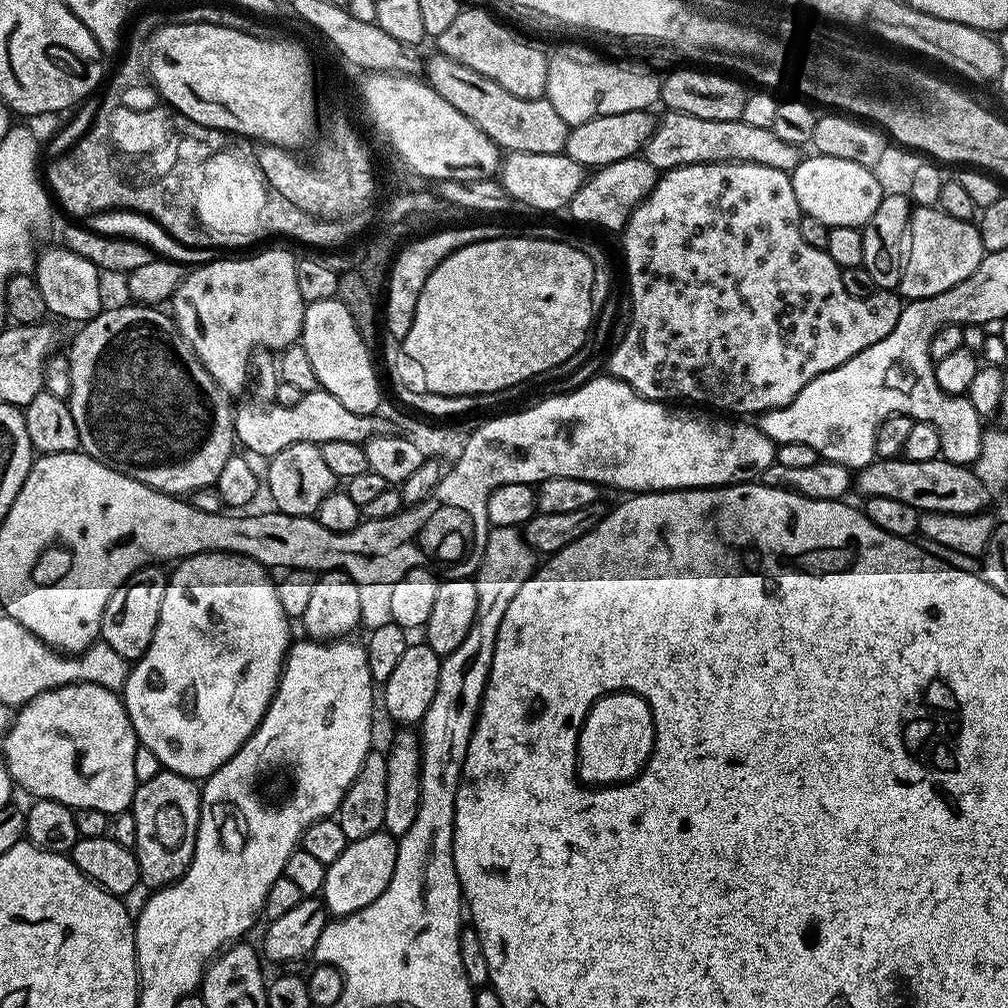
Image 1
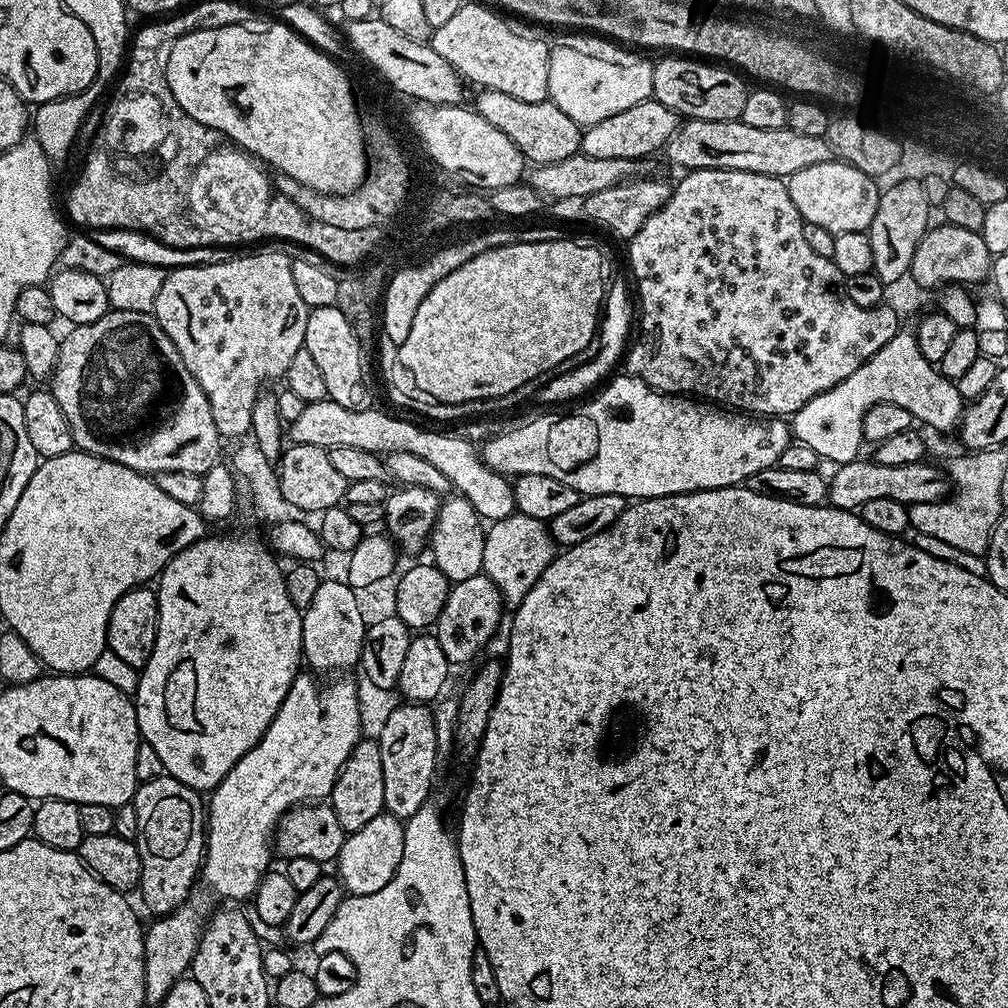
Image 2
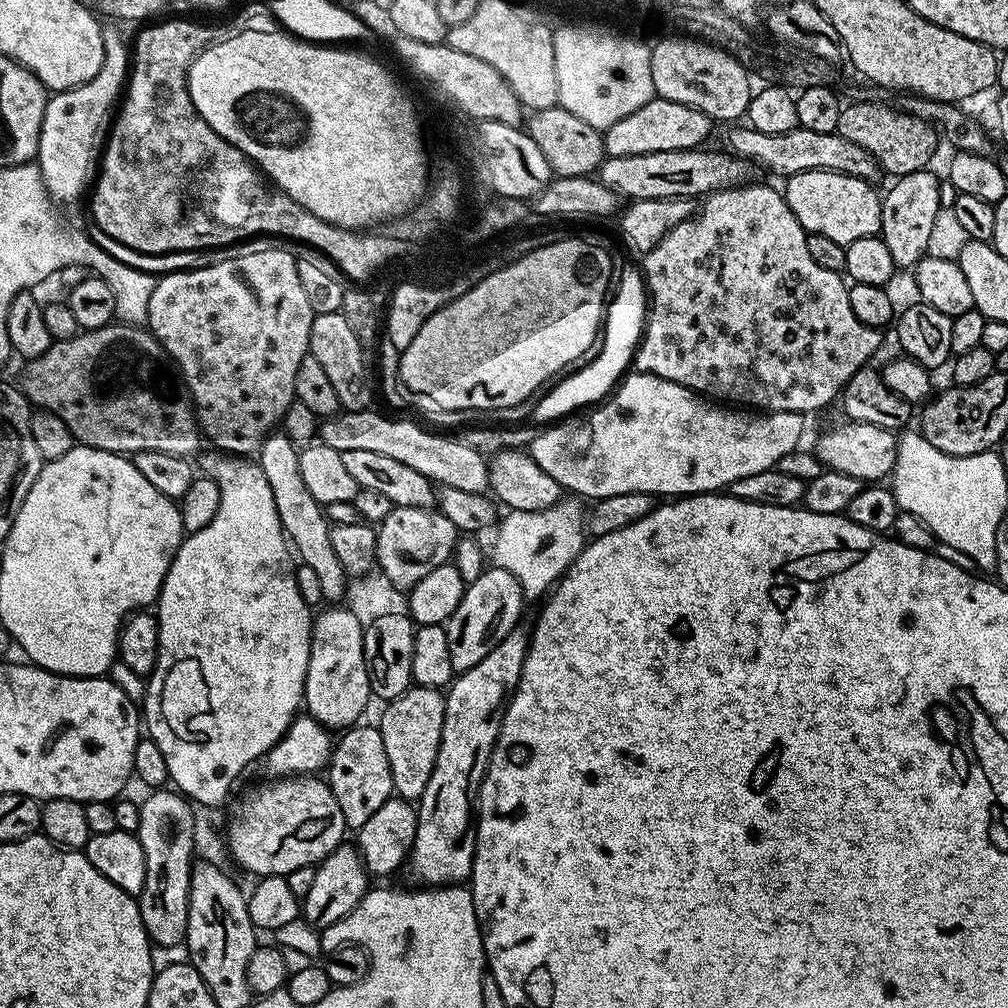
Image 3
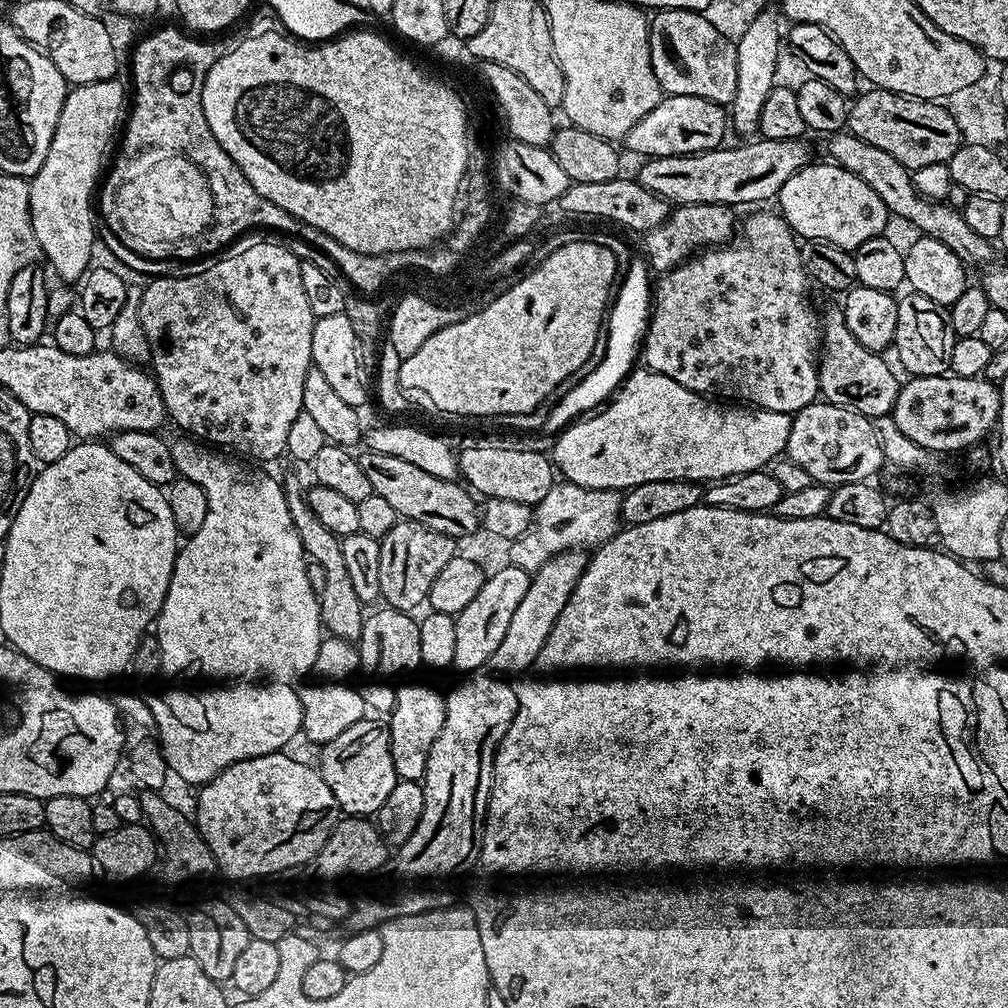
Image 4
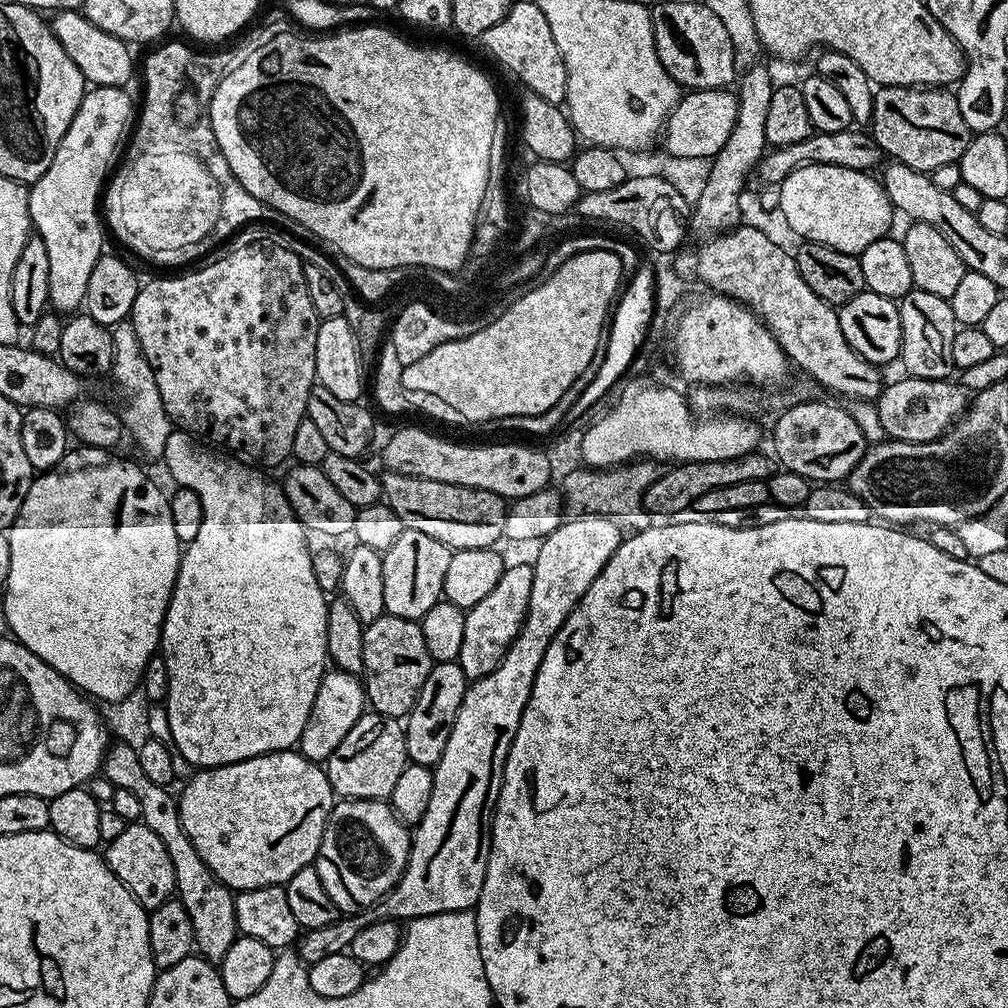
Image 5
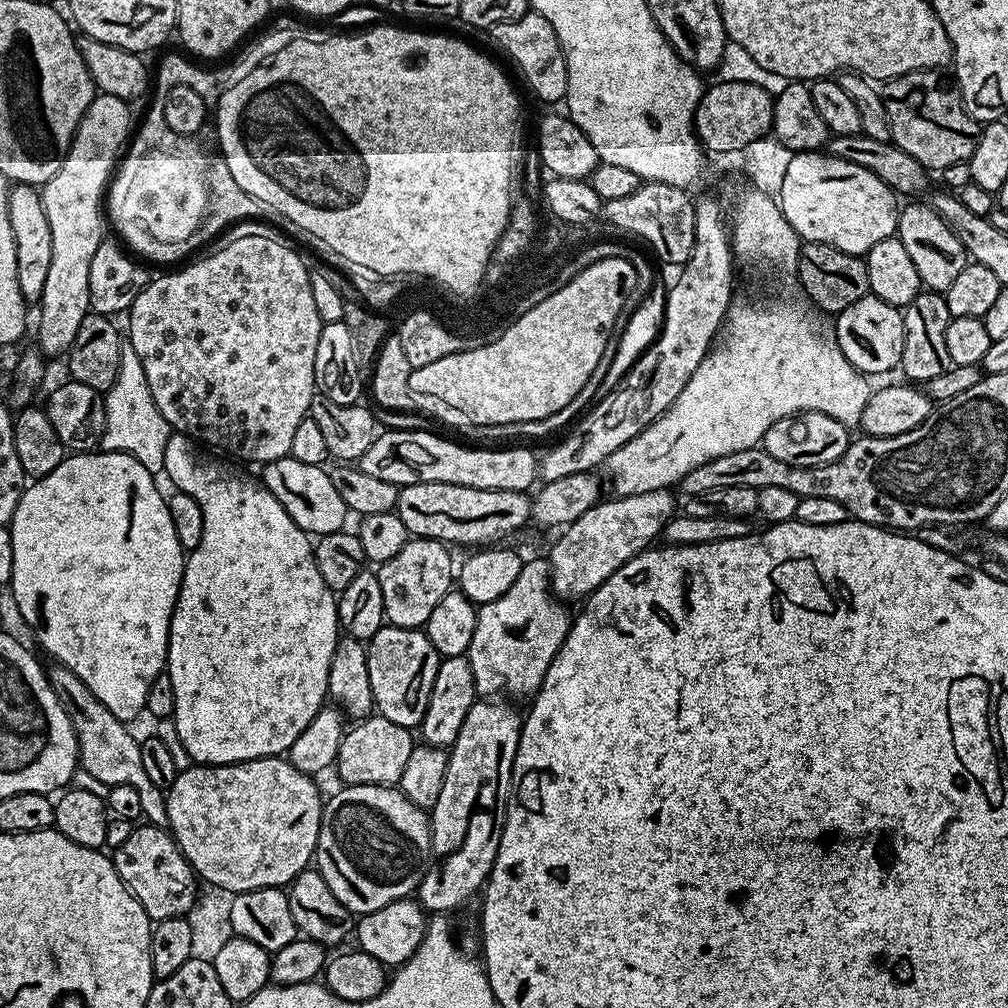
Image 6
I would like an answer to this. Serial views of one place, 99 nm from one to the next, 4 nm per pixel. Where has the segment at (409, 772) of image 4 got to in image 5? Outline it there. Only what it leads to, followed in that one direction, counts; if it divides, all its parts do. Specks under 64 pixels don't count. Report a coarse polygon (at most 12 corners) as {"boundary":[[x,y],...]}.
{"boundary":[[433,663],[404,724],[411,763],[440,761],[469,683]]}

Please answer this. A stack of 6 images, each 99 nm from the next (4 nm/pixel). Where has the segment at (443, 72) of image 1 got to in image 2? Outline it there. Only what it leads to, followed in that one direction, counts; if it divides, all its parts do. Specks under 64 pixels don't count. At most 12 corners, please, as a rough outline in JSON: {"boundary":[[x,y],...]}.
{"boundary":[[477,91],[474,111],[525,161],[580,152],[581,125],[551,100]]}

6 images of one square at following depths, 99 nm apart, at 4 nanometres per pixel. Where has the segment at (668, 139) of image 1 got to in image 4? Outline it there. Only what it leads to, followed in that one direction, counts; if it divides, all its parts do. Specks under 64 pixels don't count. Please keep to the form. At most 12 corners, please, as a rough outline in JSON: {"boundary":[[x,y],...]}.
{"boundary":[[847,130],[827,159],[862,178],[893,217],[940,240],[965,265],[989,263],[993,241],[960,210],[923,196],[912,172]]}

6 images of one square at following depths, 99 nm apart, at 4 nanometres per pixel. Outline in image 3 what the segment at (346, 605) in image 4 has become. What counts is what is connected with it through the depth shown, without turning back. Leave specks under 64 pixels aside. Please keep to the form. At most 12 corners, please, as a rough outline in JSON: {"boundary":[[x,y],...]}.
{"boundary":[[269,433],[258,463],[299,561],[323,601],[345,597],[348,577],[323,505],[298,467],[297,445]]}

